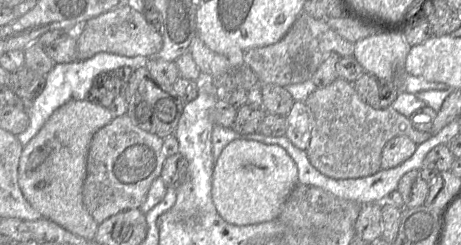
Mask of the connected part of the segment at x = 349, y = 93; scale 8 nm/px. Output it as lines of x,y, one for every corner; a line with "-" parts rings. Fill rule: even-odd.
337,78
325,87
317,87
304,103
310,123
308,159
318,171
334,179
359,178
378,172
382,150
396,136
407,136
417,145
432,136
431,132
415,129
409,117
391,106
375,109
368,105
359,97
353,82
343,78

